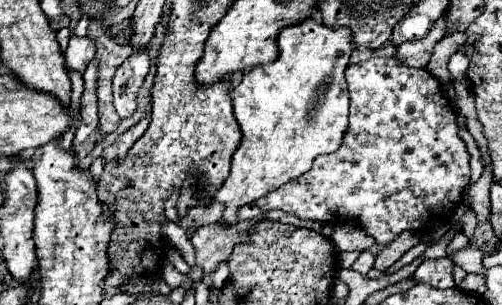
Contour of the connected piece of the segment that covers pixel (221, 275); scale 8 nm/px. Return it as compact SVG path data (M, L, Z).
M222 263L222 265L214 271L212 277L214 277L214 287L216 287L216 289L222 289L224 283L230 279L230 269L228 269L228 265Z

